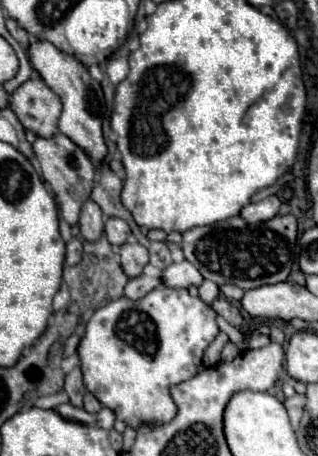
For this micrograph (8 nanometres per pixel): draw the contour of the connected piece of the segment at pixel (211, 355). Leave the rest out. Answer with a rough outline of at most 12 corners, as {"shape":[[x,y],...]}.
{"shape":[[220,333],[204,353],[204,365],[220,363],[220,351],[228,343],[228,335]]}

